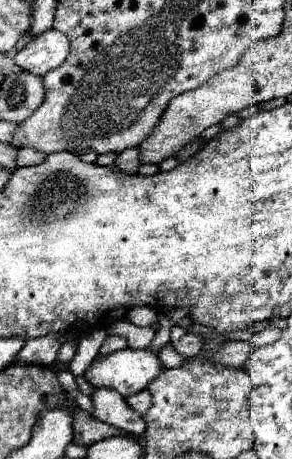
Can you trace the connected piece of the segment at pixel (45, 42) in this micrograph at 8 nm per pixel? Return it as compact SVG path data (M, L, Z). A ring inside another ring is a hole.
M50 28L38 36L34 36L18 54L16 54L16 64L32 74L44 76L48 70L60 66L66 56L68 56L68 38Z

